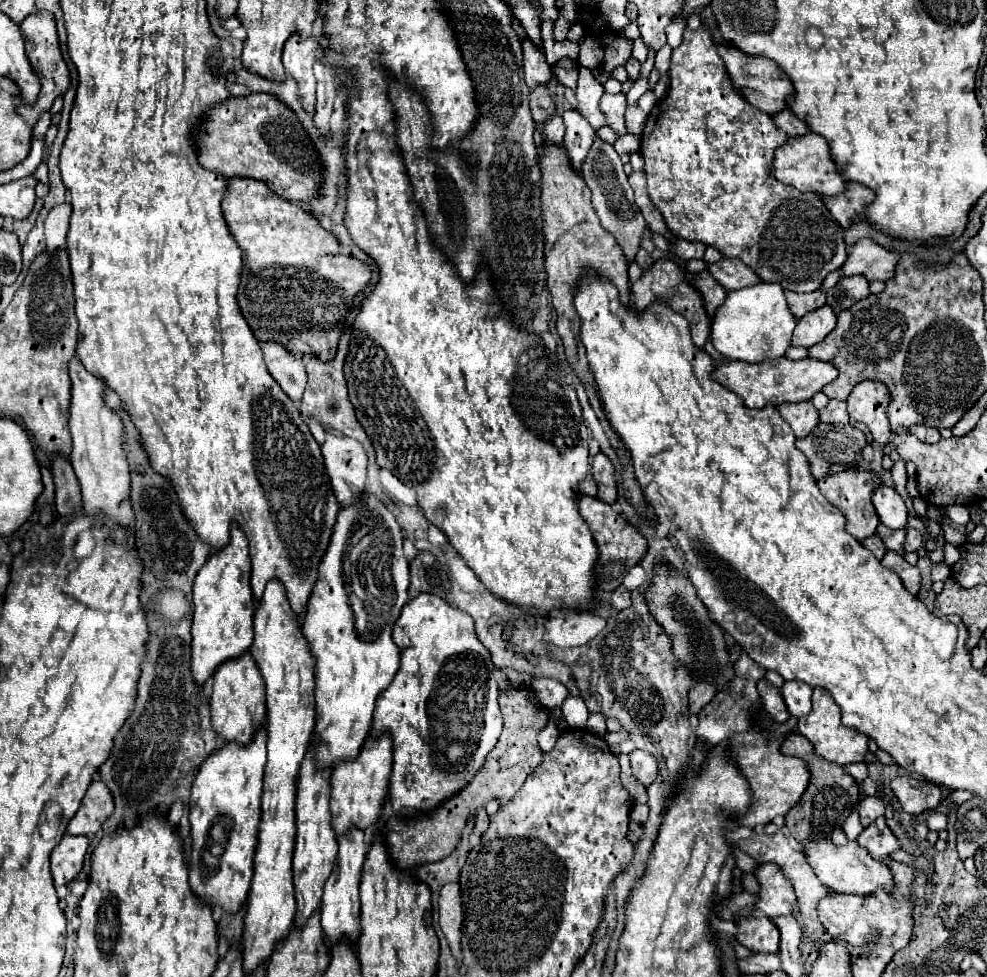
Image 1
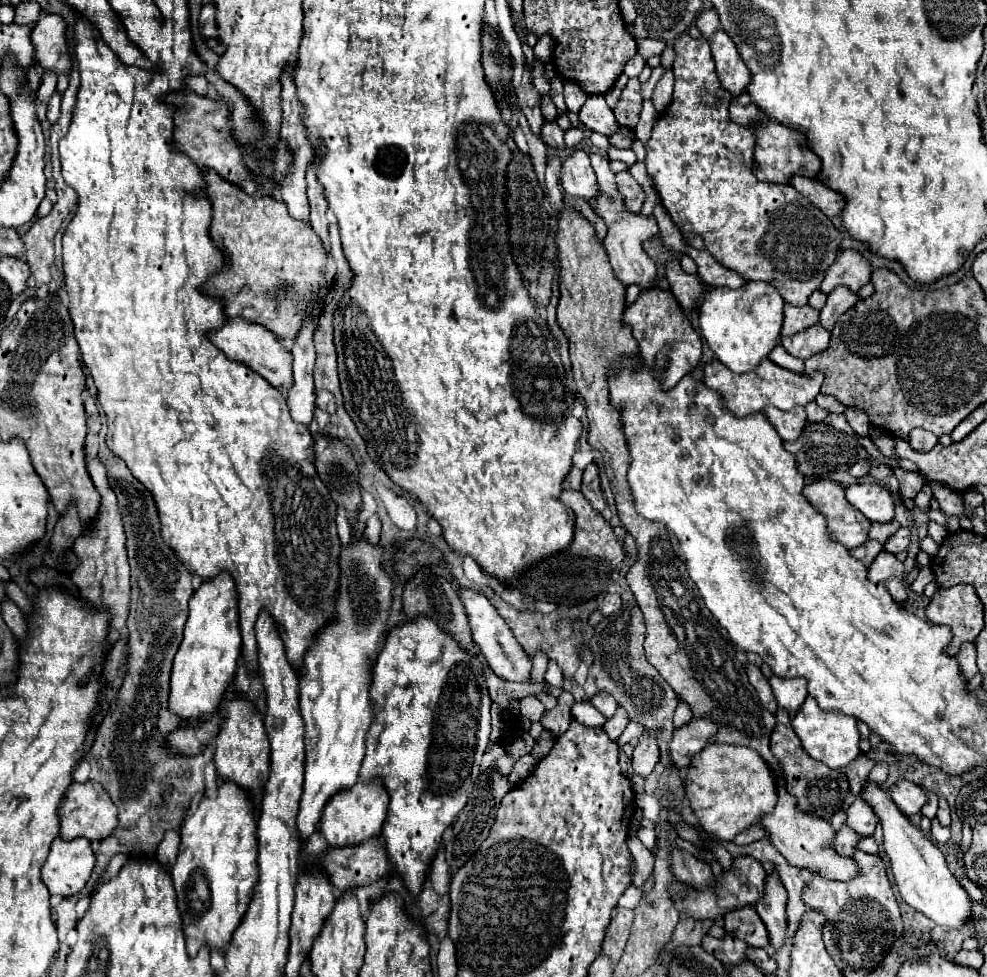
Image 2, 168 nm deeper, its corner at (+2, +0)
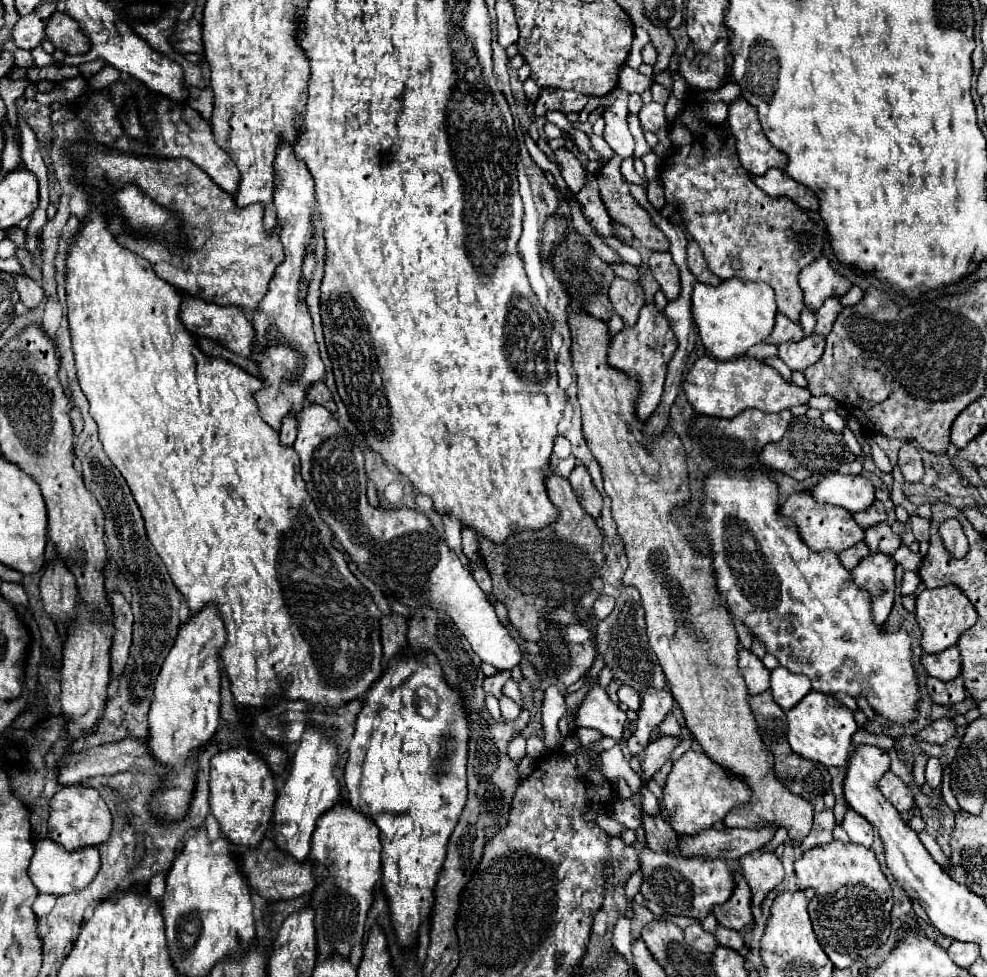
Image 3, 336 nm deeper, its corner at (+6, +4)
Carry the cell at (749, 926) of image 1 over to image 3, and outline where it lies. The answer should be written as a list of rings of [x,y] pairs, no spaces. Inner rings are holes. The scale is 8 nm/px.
[[[737,879],[737,891],[733,891],[733,899],[723,903],[721,907],[713,907],[713,915],[717,917],[721,927],[743,931],[753,923],[751,915],[751,891],[745,879]]]

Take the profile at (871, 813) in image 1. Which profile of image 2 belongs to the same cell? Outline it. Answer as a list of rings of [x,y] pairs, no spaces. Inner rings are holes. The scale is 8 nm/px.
[[[857,797],[853,805],[847,809],[847,827],[851,827],[861,837],[871,837],[875,825],[877,819],[873,815],[873,809],[861,797]]]

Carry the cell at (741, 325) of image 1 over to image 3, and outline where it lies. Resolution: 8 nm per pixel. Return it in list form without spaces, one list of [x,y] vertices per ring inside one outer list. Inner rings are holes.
[[[729,279],[729,281],[723,281],[721,285],[717,285],[717,287],[697,283],[695,289],[693,289],[691,301],[693,301],[691,311],[693,311],[695,325],[699,329],[701,341],[705,345],[705,349],[721,361],[737,359],[737,357],[745,355],[749,347],[765,341],[769,337],[769,333],[773,331],[773,325],[775,325],[775,313],[777,313],[775,293],[767,283],[753,283],[753,281],[741,281],[741,279]]]

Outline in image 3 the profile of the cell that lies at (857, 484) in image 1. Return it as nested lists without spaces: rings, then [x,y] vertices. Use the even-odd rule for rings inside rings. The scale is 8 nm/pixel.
[[[797,491],[791,493],[789,499],[783,503],[781,507],[783,515],[793,517],[797,523],[797,529],[801,533],[801,537],[805,539],[805,543],[813,549],[813,551],[835,551],[841,553],[853,545],[857,545],[859,541],[865,539],[865,531],[855,523],[853,513],[849,513],[843,507],[837,505],[829,505],[829,503],[819,503],[809,491]]]

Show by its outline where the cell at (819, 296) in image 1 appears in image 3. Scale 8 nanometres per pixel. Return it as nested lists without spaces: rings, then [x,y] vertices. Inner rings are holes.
[[[777,313],[775,327],[765,341],[771,345],[781,345],[785,341],[799,341],[803,337],[805,337],[805,333],[803,333],[803,327],[799,321],[791,321],[783,313]]]

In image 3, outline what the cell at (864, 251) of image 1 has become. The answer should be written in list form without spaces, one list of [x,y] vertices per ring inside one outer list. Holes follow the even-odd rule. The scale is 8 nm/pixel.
[[[821,255],[819,259],[815,259],[813,265],[805,267],[801,271],[799,285],[805,295],[805,305],[809,305],[813,311],[817,311],[817,307],[821,307],[821,303],[829,295],[845,295],[853,283],[847,277],[839,275],[831,267],[829,259],[825,255]]]

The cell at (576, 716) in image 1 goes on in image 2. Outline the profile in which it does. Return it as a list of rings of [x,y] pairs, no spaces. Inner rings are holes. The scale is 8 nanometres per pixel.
[[[549,661],[549,667],[547,667],[547,671],[545,671],[545,681],[547,681],[549,685],[555,685],[555,687],[561,687],[561,685],[563,685],[563,673],[561,673],[561,669],[559,669],[557,663]]]

